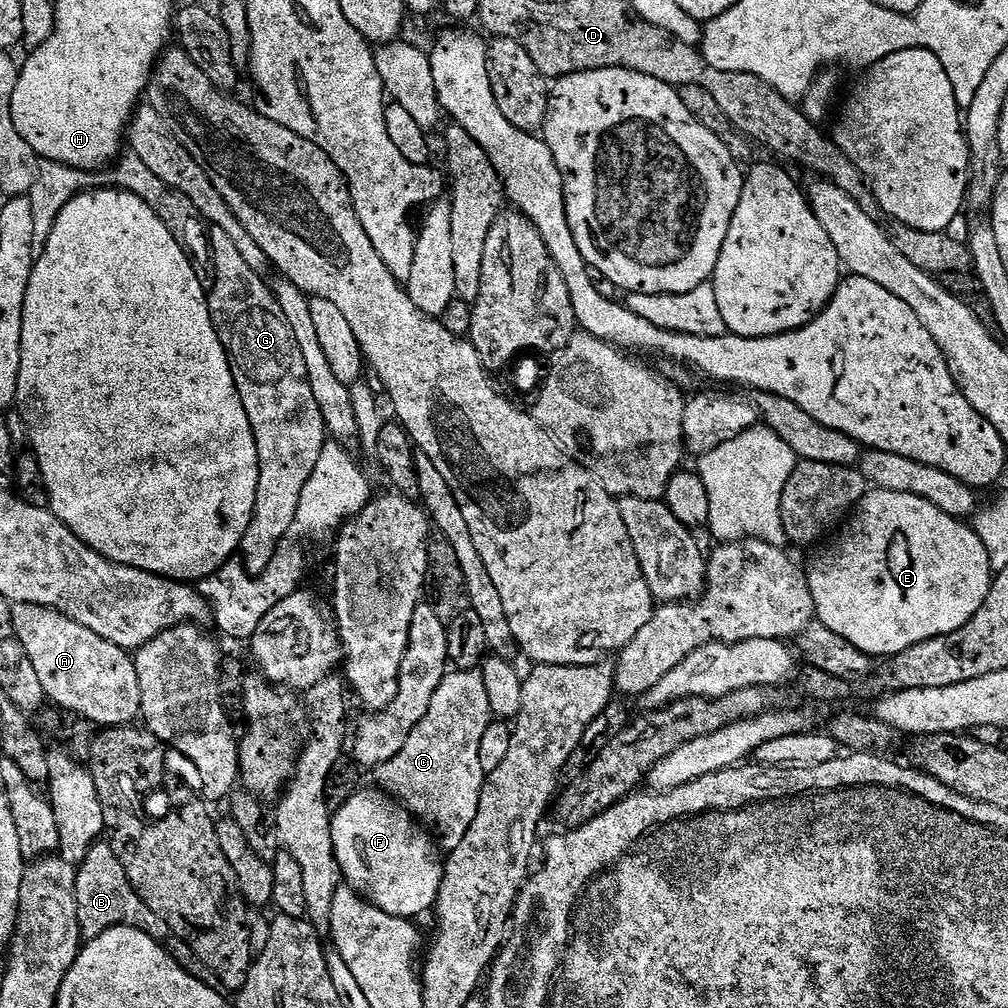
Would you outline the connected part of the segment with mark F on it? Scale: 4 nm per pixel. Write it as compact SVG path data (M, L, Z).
M361 790L354 794L354 798L350 798L350 802L335 809L332 816L332 841L343 883L378 906L378 910L391 916L400 916L403 920L412 920L423 912L431 913L435 909L444 877L441 849L428 829L421 826L416 817L387 792Z

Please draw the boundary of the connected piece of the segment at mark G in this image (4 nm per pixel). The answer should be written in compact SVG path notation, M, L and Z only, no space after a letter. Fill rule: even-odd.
M213 227L210 239L212 272L216 278L216 284L208 292L210 314L214 330L218 330L218 338L228 351L234 382L238 386L242 406L246 406L250 430L254 430L254 442L258 446L260 463L254 514L250 518L250 526L242 538L238 552L244 568L253 576L260 576L266 570L266 566L270 566L282 538L286 538L294 522L294 514L298 514L302 490L306 487L306 482L310 482L310 474L314 474L318 458L322 458L322 450L326 443L326 425L322 418L322 410L318 410L318 402L314 402L314 390L310 390L306 358L302 358L302 346L298 346L294 330L286 323L286 314L282 314L282 306L278 306L275 291L264 281L265 277L261 273L250 270L250 266L242 259L242 253L236 249L226 230Z

